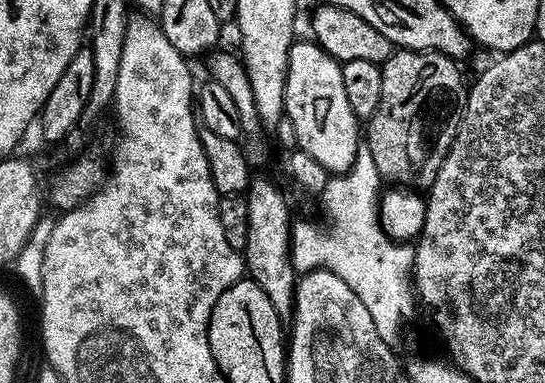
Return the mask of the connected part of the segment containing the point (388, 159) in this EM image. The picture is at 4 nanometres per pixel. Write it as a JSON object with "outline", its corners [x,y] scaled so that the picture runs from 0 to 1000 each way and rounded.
{"outline":[[[752,131],[719,133],[717,149],[703,159],[699,175],[699,266],[692,287],[670,324],[670,381],[684,402],[697,462],[719,470],[719,483],[747,496],[783,496],[809,444],[820,397],[850,313],[850,285],[859,232],[850,230],[850,198],[833,154],[809,136],[756,136]]]}

